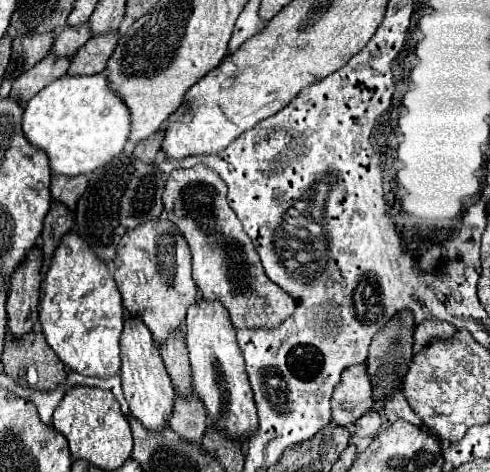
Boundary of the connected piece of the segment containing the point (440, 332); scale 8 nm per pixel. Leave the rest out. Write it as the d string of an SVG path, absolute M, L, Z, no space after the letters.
M425 320L415 328L415 342L413 342L413 354L417 354L419 350L423 350L425 346L431 344L433 338L441 338L441 340L449 340L455 334L455 326L449 322L441 322L441 320Z

